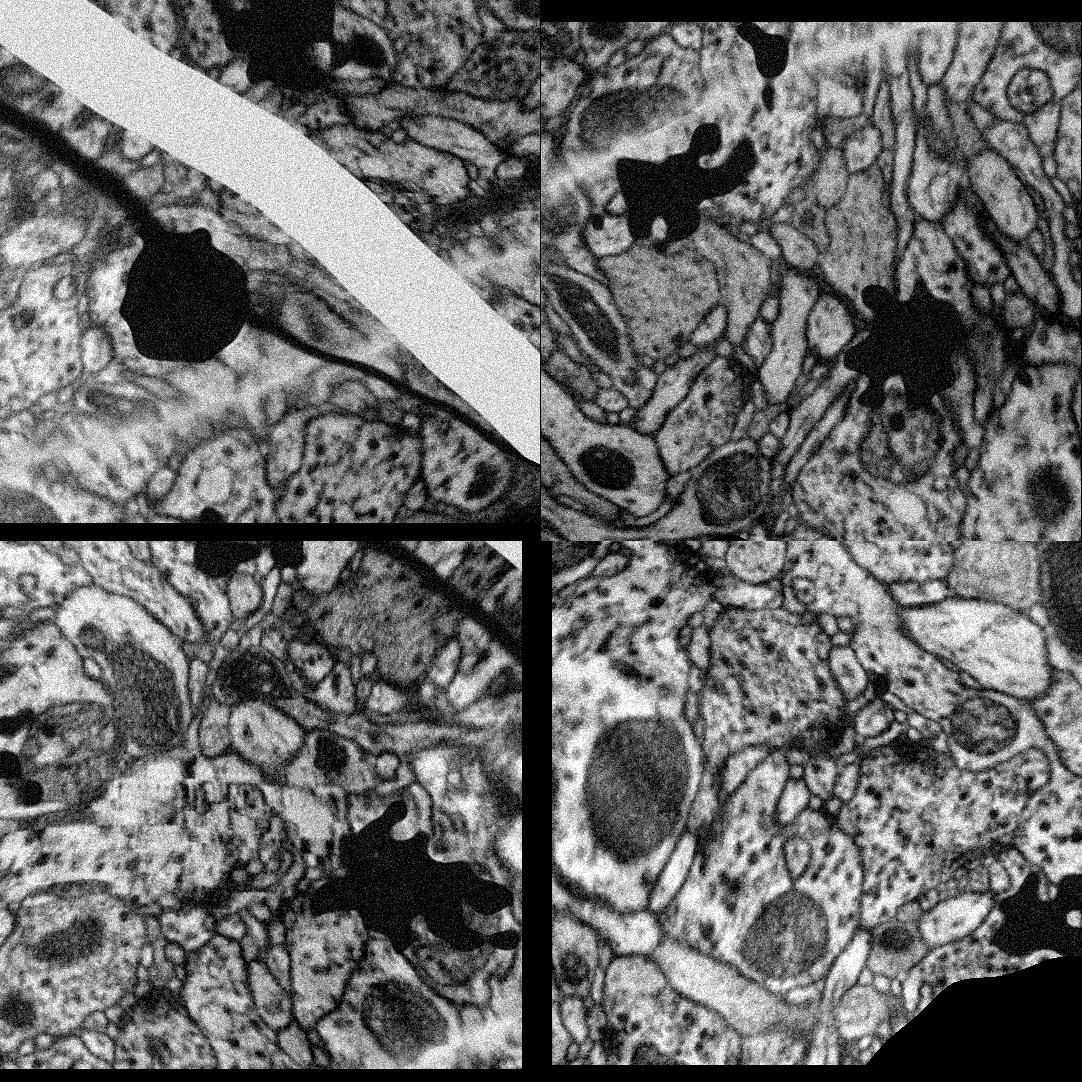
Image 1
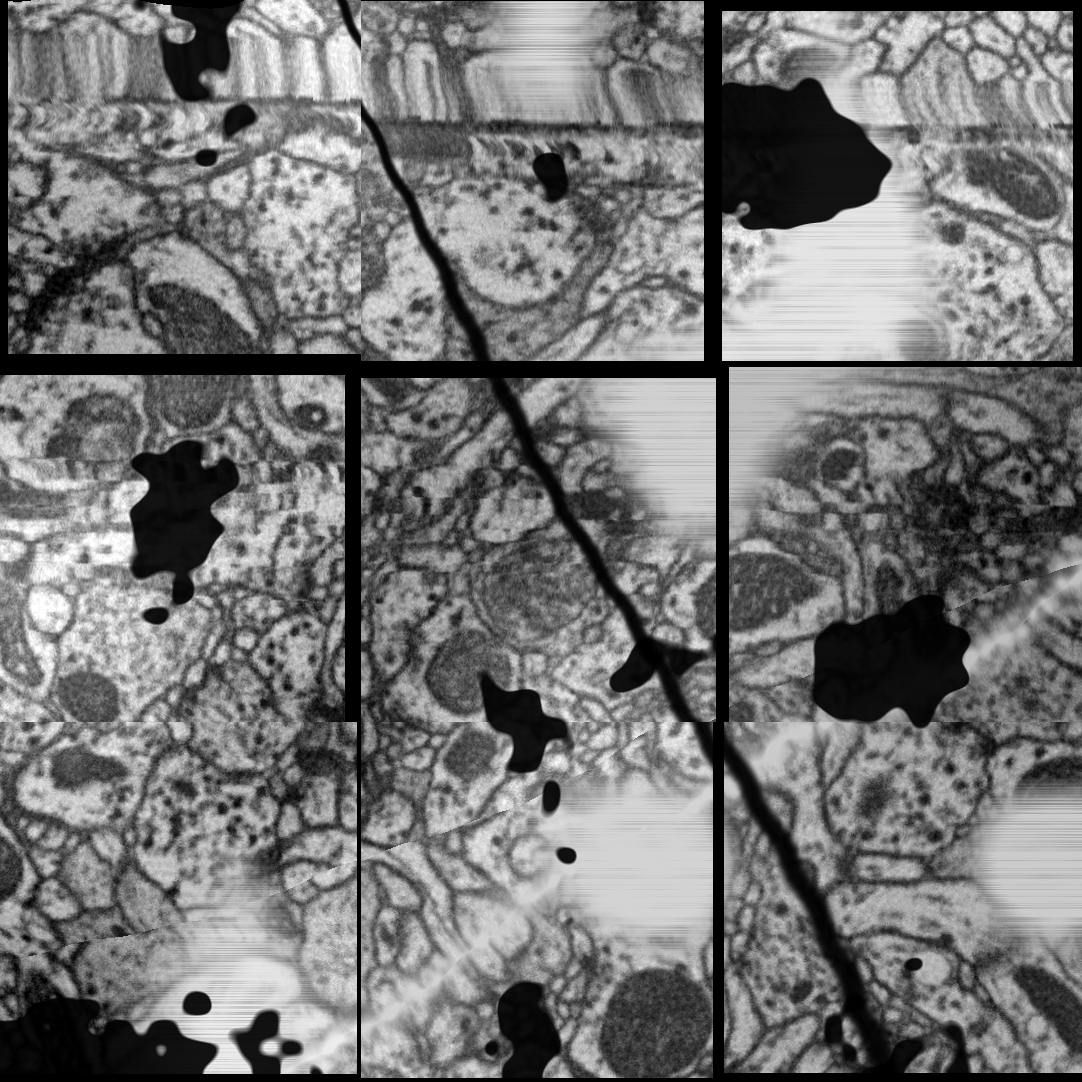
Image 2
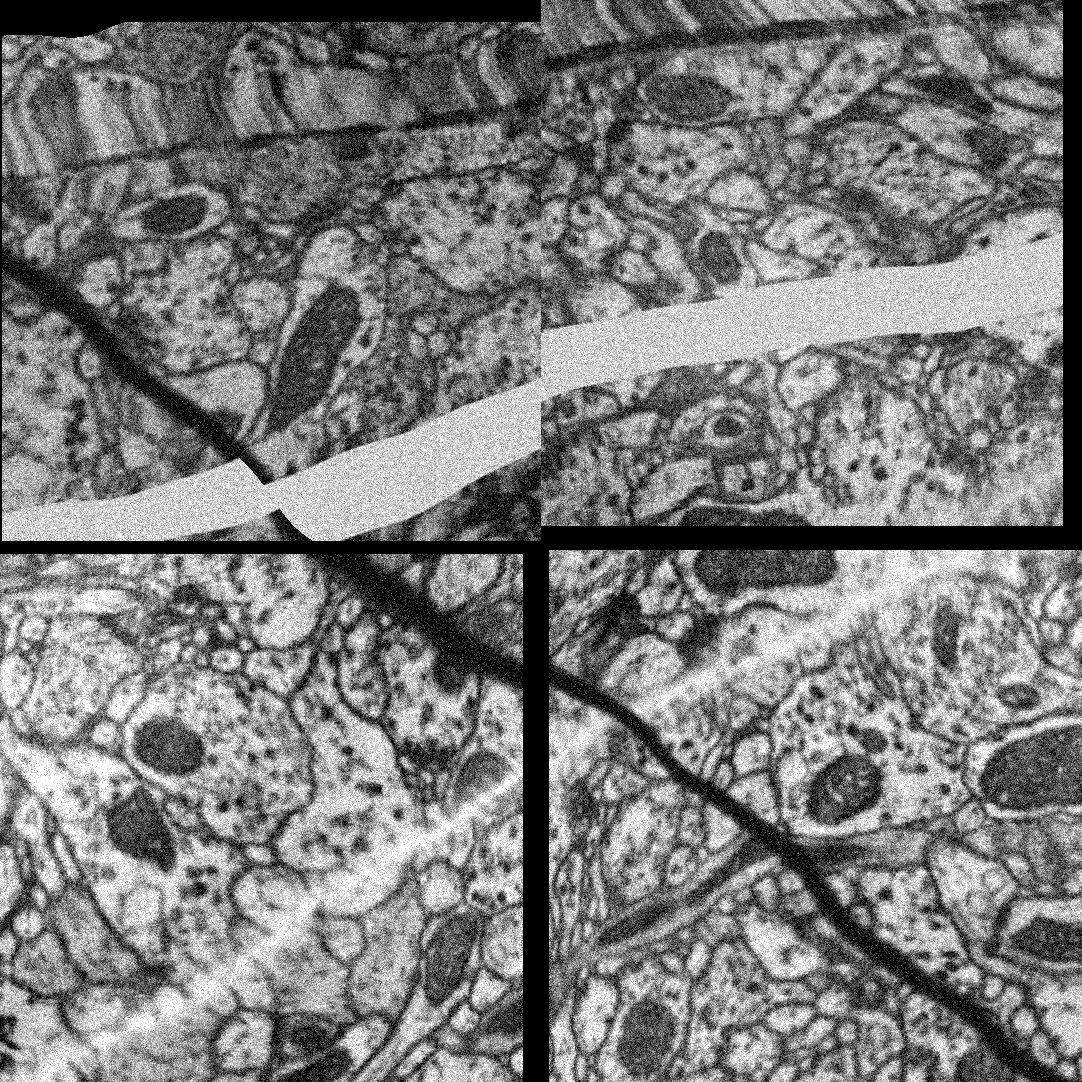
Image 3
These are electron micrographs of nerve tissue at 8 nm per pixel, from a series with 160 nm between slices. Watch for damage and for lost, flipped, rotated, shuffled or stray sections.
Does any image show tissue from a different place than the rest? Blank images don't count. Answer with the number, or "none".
none

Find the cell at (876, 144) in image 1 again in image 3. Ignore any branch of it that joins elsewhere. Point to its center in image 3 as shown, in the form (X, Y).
(345, 937)

